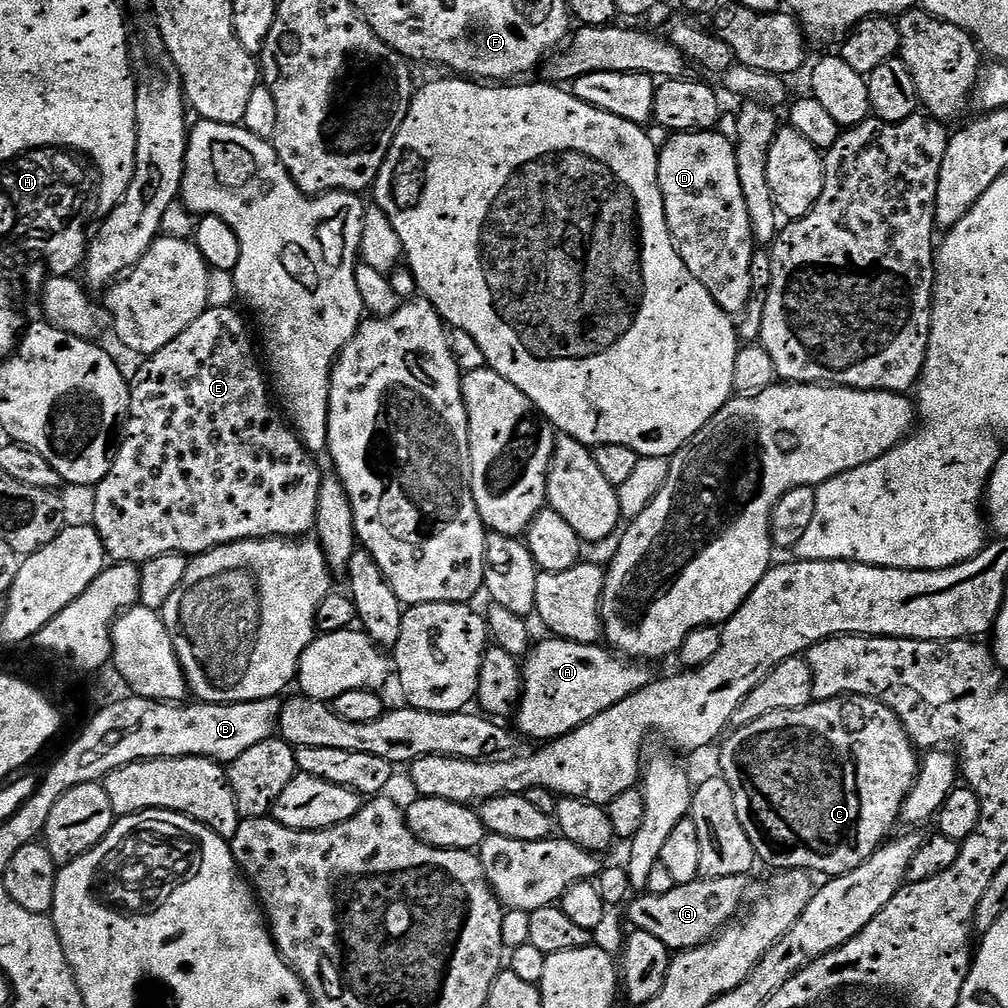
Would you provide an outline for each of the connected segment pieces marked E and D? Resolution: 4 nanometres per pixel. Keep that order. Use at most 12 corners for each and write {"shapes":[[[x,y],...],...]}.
{"shapes":[[[244,320],[147,357],[92,520],[113,561],[304,538],[322,471]],[[677,132],[658,152],[686,270],[737,314],[752,223],[733,141]]]}

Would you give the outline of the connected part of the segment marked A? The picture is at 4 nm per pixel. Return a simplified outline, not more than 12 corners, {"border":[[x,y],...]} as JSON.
{"border":[[600,644],[523,657],[515,731],[556,740],[654,679]]}

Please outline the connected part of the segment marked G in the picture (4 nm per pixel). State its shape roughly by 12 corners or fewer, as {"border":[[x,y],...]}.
{"border":[[742,876],[627,901],[635,931],[670,950],[707,944],[737,919]]}

